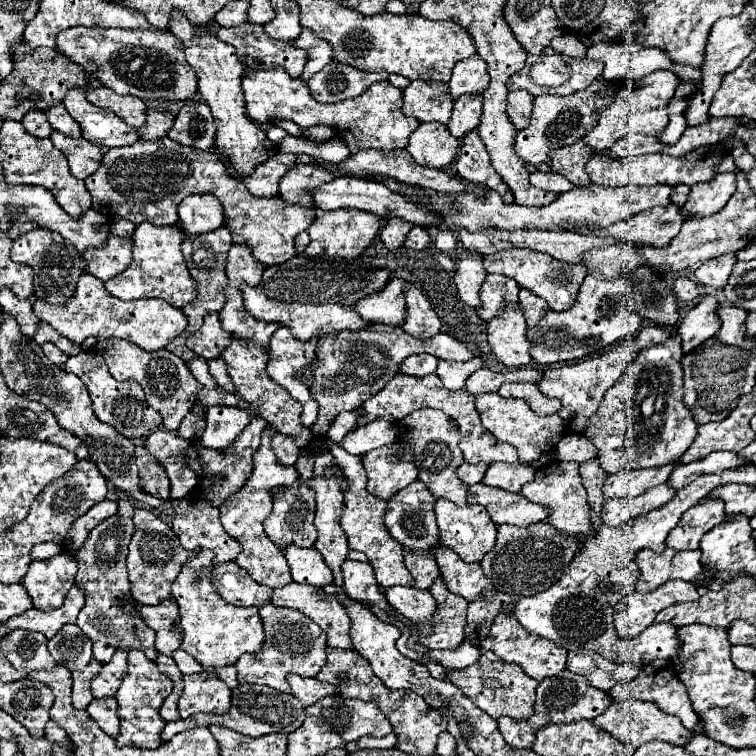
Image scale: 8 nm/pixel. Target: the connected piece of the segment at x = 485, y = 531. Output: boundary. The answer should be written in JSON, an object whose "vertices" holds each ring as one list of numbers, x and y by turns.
{"vertices":[[436,500,434,512,436,512,436,522,440,526,440,544,452,548,464,562,480,562,484,554,494,548,496,526,482,506,466,504,464,508,460,508,450,500]]}

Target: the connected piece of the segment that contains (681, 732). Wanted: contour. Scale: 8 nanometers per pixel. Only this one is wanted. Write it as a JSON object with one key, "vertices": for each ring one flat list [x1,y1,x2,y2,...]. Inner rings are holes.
{"vertices":[[614,700,610,704,610,708,606,708,606,712,600,714,598,718,594,718,592,722,598,728,602,728,604,732,622,740,630,748,640,748,642,744,646,744,650,740,662,740,662,742,668,742,668,744,674,744,674,746,686,746,686,740,690,740,690,736,694,736,694,732,684,728,682,722,676,716,664,714,656,708,656,704,640,702,640,700,634,700,634,702]]}

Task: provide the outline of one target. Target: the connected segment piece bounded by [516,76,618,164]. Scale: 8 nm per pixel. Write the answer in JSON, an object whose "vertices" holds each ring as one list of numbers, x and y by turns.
{"vertices":[[598,76,590,84,590,88,574,92,570,96,552,96,544,94,534,98,534,110,530,118,530,126,526,130,520,130,516,136,516,154,524,158,528,164,542,164,550,160,550,152,574,144,586,132,590,132,598,124,598,116,606,104,612,104,614,94,618,92,618,84,612,80,606,80,604,76]]}

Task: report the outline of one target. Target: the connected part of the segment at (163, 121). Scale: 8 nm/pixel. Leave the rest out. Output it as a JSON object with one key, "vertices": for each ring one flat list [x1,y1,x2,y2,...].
{"vertices":[[152,108,146,112,146,122,138,132,144,140,158,140,158,138,164,138,168,134,172,122,174,122,174,114,160,112,160,110]]}

